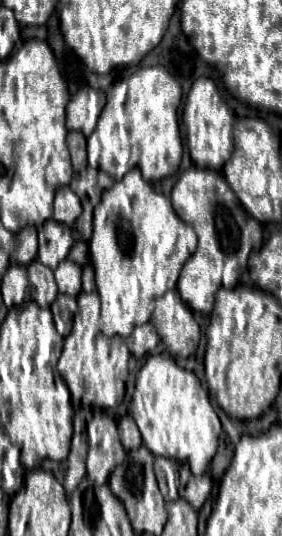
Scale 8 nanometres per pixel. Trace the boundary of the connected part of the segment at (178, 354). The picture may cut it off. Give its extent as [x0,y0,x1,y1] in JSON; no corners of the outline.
[151,290,201,359]

